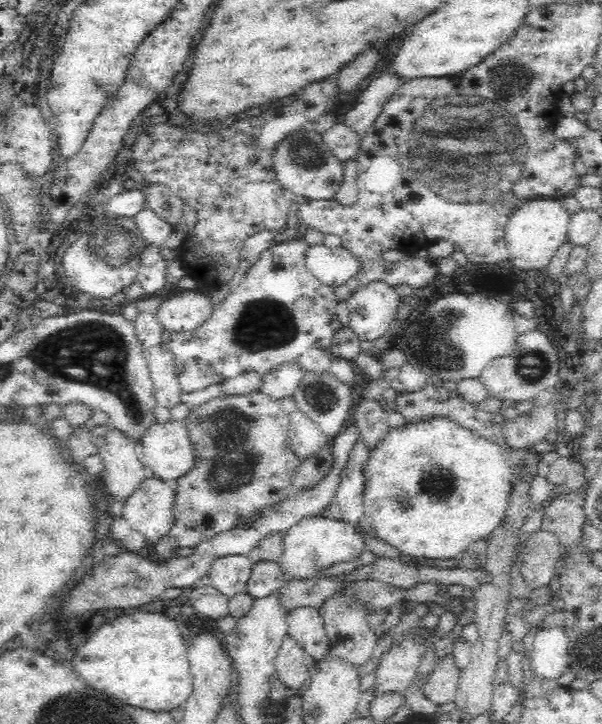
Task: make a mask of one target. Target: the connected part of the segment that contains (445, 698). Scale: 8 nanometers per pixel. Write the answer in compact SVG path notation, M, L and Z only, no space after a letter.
M448 655L438 666L434 667L434 672L422 687L422 692L436 705L454 701L458 690L459 676L460 672L452 665Z

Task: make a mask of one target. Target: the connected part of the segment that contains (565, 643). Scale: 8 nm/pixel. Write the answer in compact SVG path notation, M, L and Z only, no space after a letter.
M548 626L534 636L530 646L531 668L542 681L556 680L569 668L570 639L565 626Z

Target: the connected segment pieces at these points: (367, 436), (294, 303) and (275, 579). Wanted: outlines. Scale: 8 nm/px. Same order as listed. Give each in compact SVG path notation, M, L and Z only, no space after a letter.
M367 398L354 406L351 421L366 446L372 450L391 432L387 418L388 414L378 401Z
M302 230L294 238L273 243L260 256L260 260L248 270L242 284L216 306L212 316L194 332L173 333L165 329L162 344L166 344L176 357L178 377L182 392L202 390L210 384L220 385L222 381L239 373L256 371L265 375L278 366L295 362L298 357L314 348L328 350L334 335L341 329L336 316L338 296L336 287L320 281L306 264L310 244L304 240Z
M260 561L254 563L250 578L246 581L246 593L252 599L266 598L282 589L283 579L277 563Z

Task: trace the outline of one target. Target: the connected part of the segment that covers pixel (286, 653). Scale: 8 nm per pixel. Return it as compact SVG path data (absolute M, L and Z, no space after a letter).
M289 634L284 637L274 659L277 679L288 688L301 689L312 675L309 671L309 654Z

